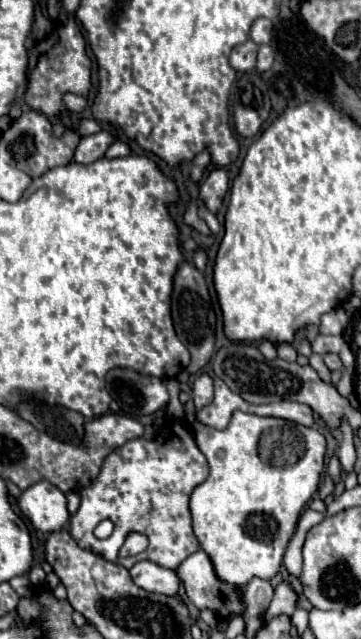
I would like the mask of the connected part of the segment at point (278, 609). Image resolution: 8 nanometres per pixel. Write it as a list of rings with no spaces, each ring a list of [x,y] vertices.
[[[282,581],[274,589],[274,599],[270,601],[270,605],[268,605],[266,613],[264,613],[264,621],[272,621],[278,615],[292,617],[292,613],[296,609],[296,599],[298,599],[298,595],[290,589],[290,585],[286,581]]]

